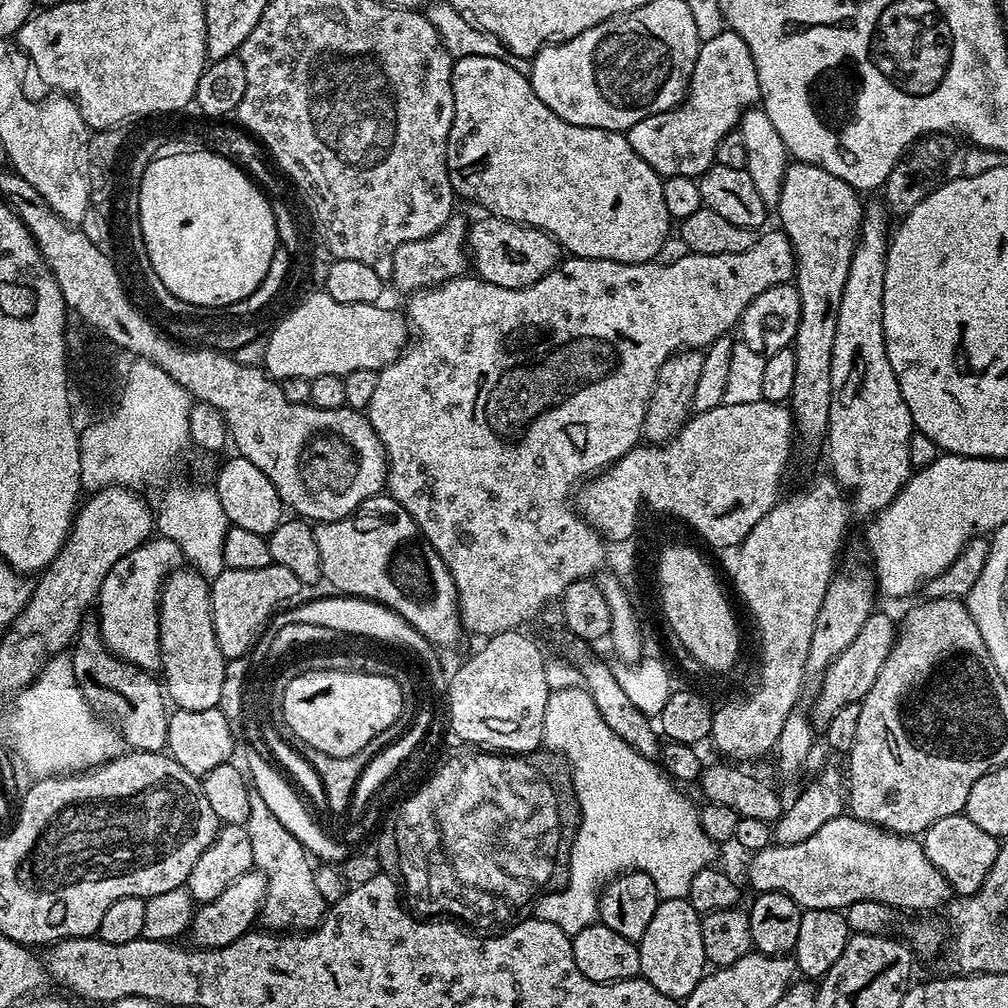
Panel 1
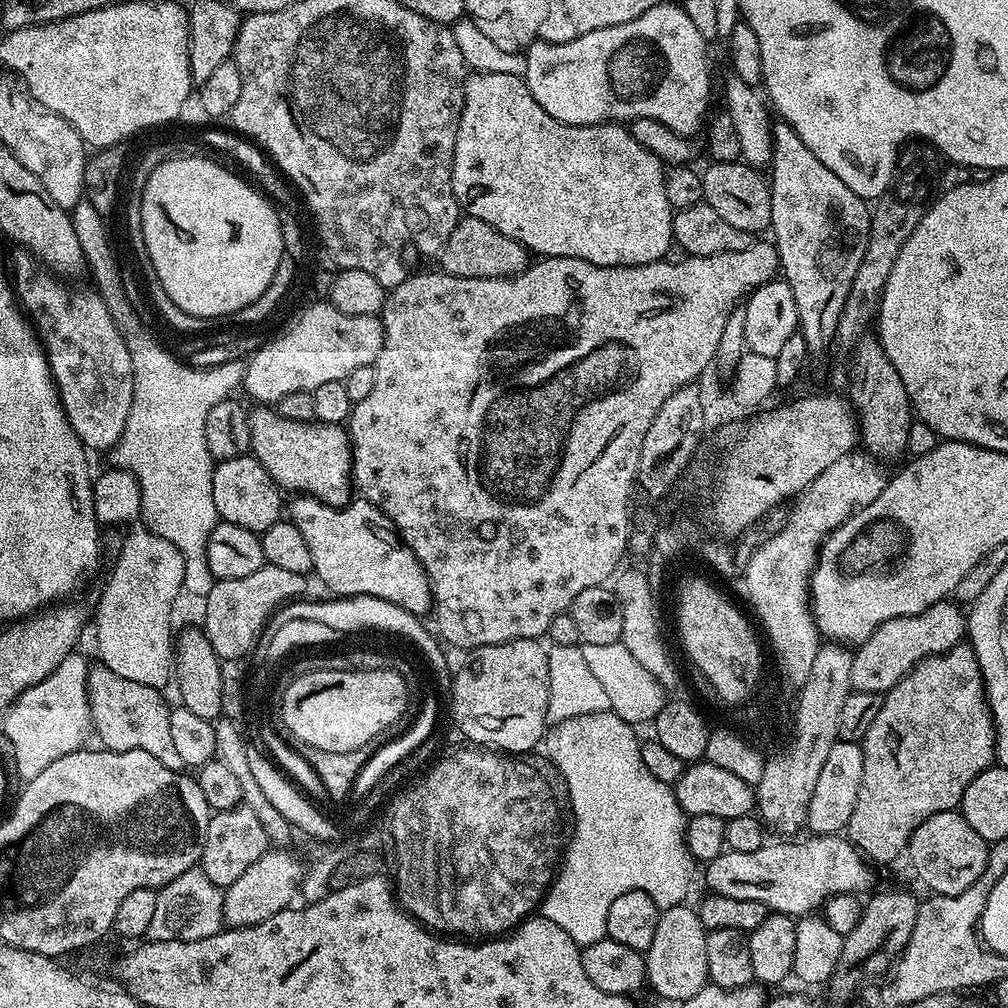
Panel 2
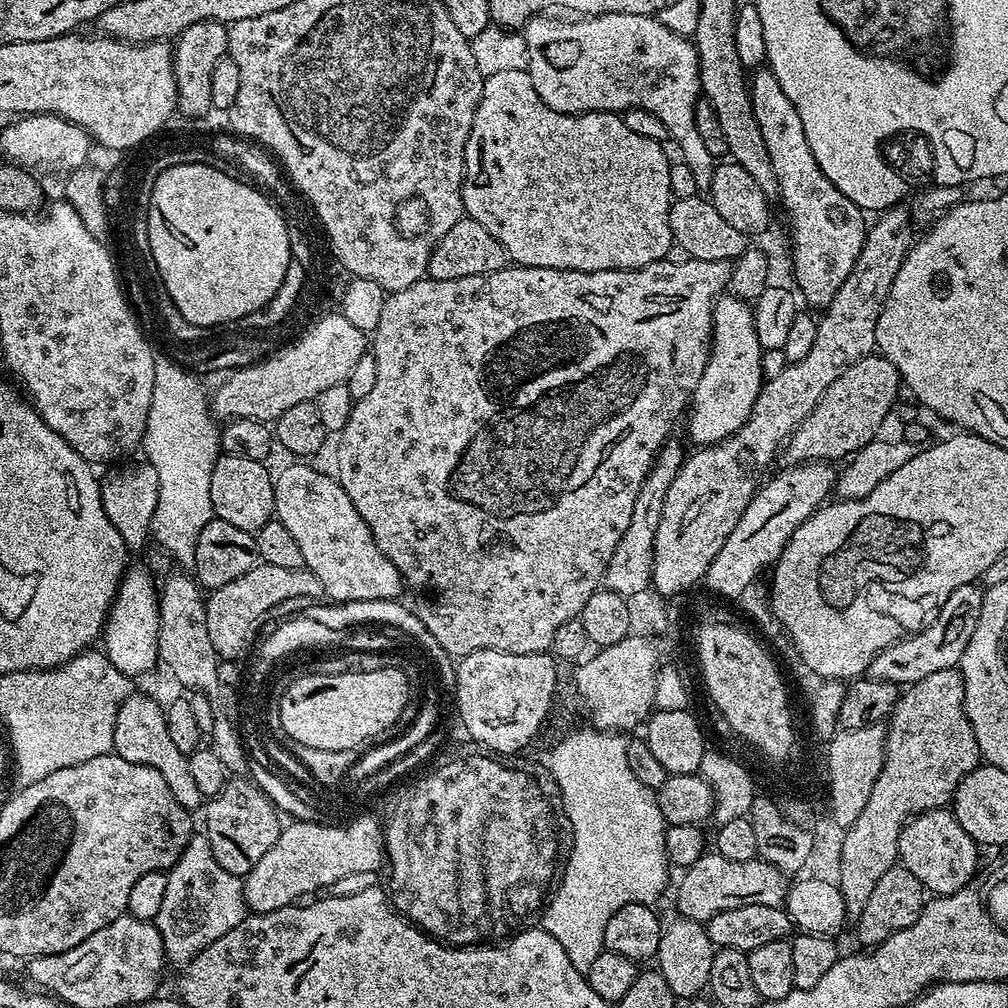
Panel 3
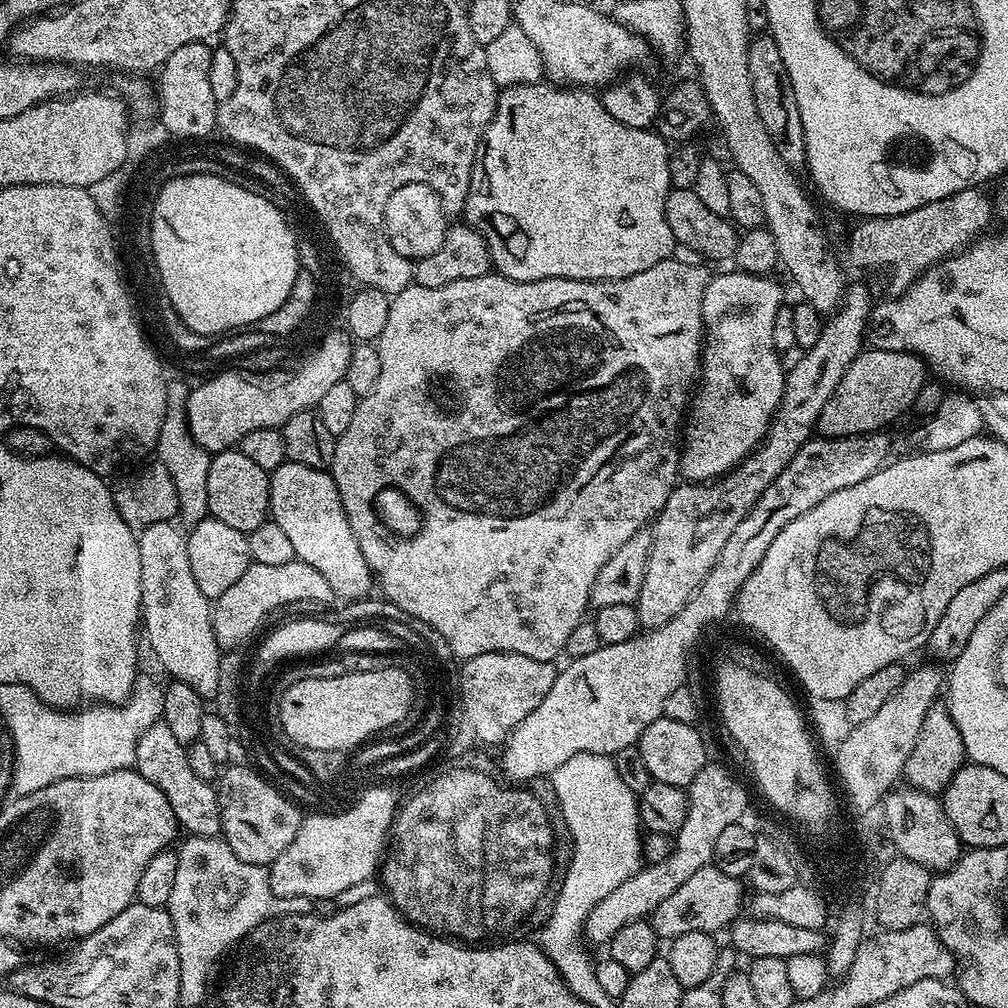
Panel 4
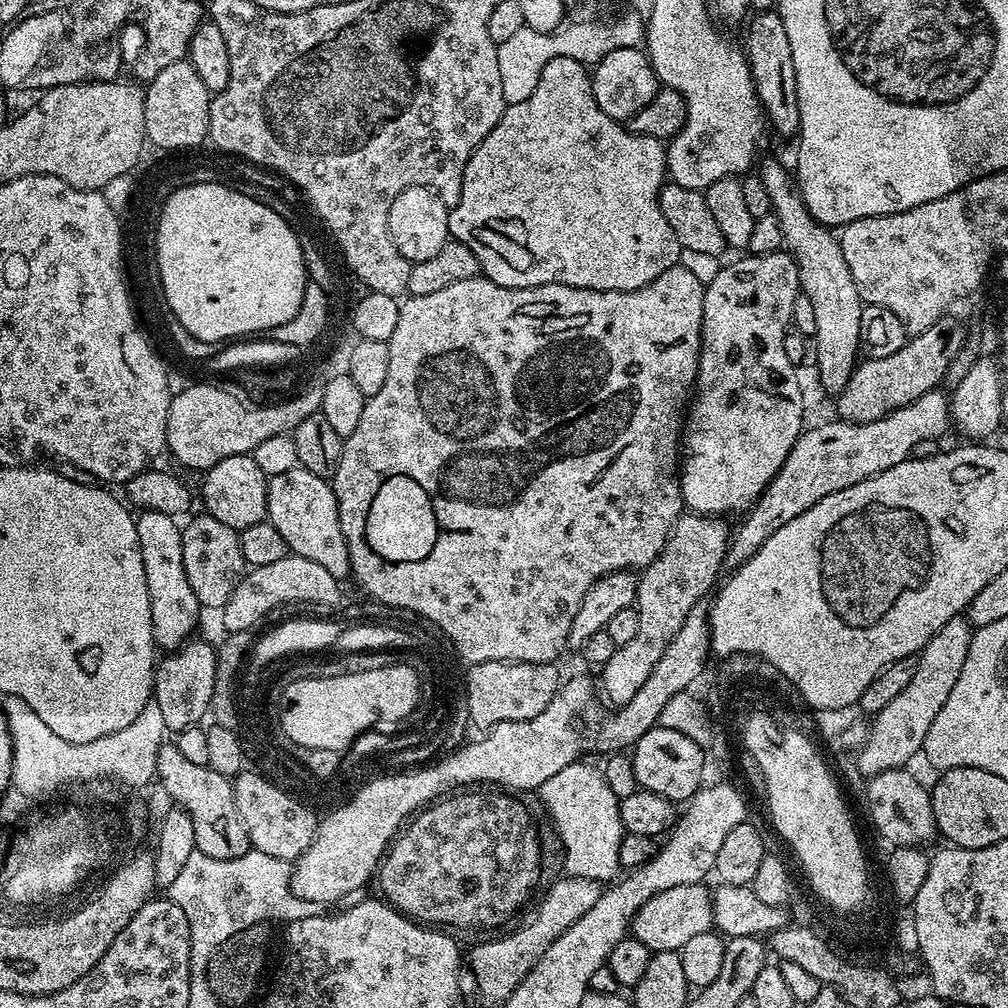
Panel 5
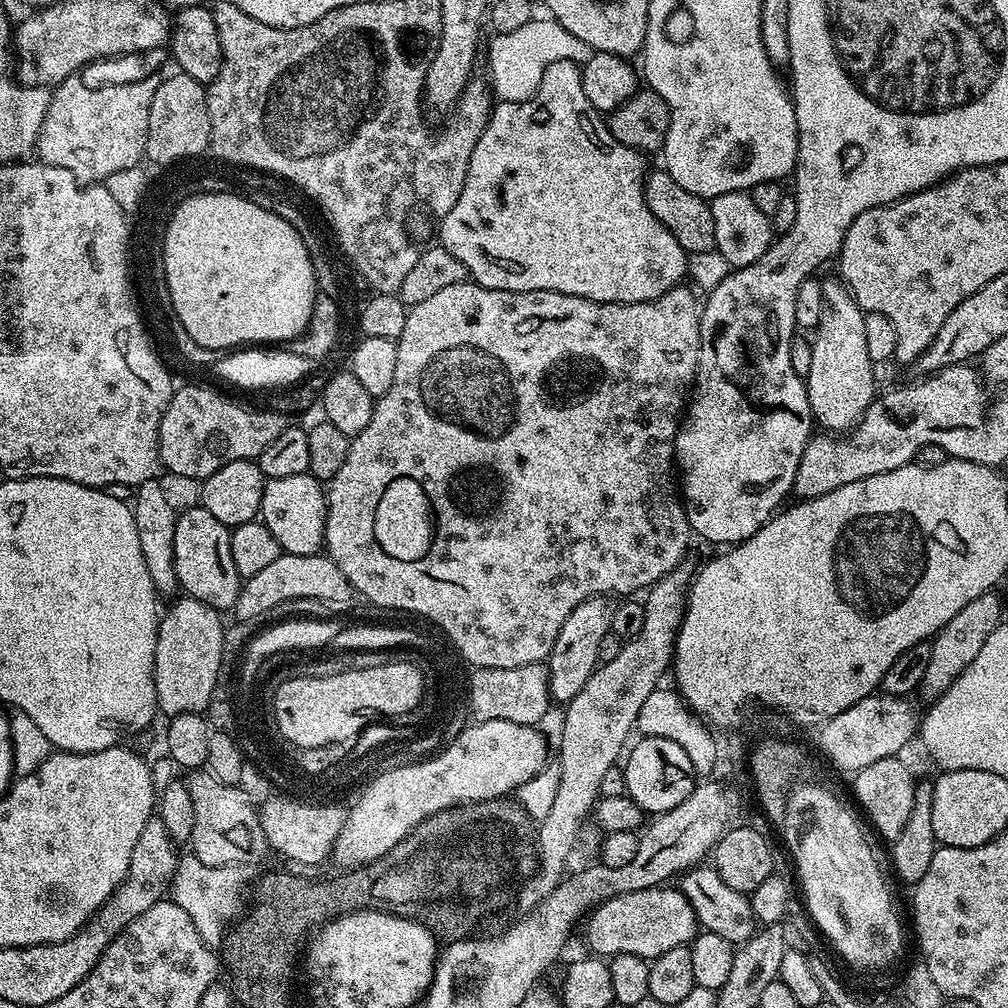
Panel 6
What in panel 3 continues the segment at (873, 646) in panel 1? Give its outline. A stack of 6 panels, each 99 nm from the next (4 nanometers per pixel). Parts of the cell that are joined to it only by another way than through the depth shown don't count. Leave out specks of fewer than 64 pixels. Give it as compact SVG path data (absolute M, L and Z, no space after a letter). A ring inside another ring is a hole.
M979 583L958 586L950 598L941 606L931 624L925 624L921 632L913 632L898 638L886 646L870 662L867 675L873 680L885 680L897 686L916 684L929 674L938 674L938 670L950 670L959 665L966 654L966 646L978 626L978 614L982 614L982 602L985 589Z

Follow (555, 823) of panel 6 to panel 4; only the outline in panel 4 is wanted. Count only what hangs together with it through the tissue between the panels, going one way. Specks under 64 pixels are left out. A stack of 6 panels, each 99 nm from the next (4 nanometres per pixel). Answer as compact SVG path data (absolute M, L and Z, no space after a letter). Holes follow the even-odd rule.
M849 283L844 289L840 307L824 321L822 338L818 338L818 342L814 342L814 346L801 355L795 366L787 369L780 405L772 418L767 434L756 445L755 450L731 472L726 472L711 482L681 483L670 494L670 498L666 498L666 506L662 506L659 516L650 528L652 545L646 562L646 578L642 582L642 590L635 603L636 613L640 616L641 629L651 630L670 622L670 618L674 618L692 601L692 595L700 591L706 574L710 574L710 566L718 562L718 554L722 554L722 546L726 546L730 534L734 534L734 529L738 527L738 522L742 522L742 518L750 514L758 498L762 498L770 482L774 482L774 478L778 478L778 474L786 470L794 454L802 450L807 440L813 439L814 429L817 427L822 410L826 402L830 402L830 394L834 394L838 382L842 382L842 374L846 374L850 362L854 362L854 358L859 356L865 347L864 331L867 328L869 331L873 307L874 299L872 300L871 290L864 284Z

